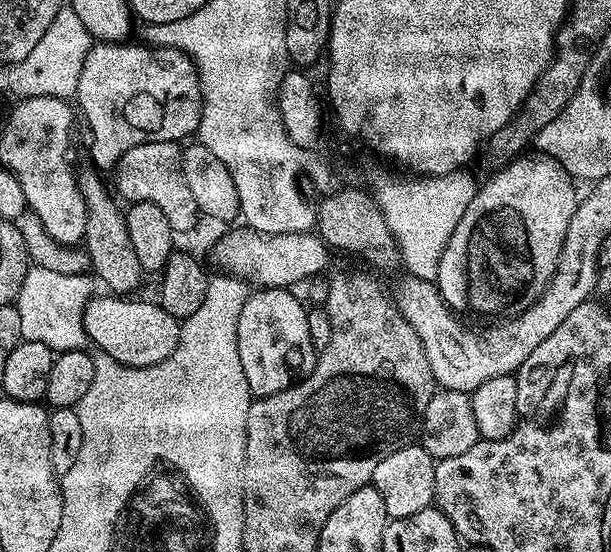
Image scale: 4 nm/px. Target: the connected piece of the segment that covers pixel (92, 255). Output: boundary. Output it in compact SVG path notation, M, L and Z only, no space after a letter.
M88 168L88 169L89 169L89 170L85 170L85 171L83 171L83 172L80 171L80 173L77 174L77 187L79 188L79 192L80 192L81 195L83 196L83 204L84 204L85 207L87 208L87 224L85 225L85 237L84 237L84 239L83 239L83 247L85 246L86 252L89 253L89 262L90 262L91 265L93 265L93 270L94 270L94 271L92 270L92 273L95 275L95 278L96 278L96 274L95 274L95 273L97 273L97 278L98 278L98 280L101 281L103 285L105 285L105 286L110 286L110 288L108 288L108 289L109 289L110 291L112 291L112 293L113 293L114 295L120 295L120 296L129 296L129 295L132 295L132 294L133 294L132 290L135 289L136 286L139 285L140 282L141 282L141 277L143 277L143 271L142 271L141 265L139 264L138 258L135 257L135 248L133 247L133 245L131 245L131 236L130 236L130 234L127 233L127 220L125 219L125 210L122 209L122 207L120 207L120 208L117 207L118 199L117 199L116 197L114 197L114 195L111 193L110 187L107 185L107 182L106 182L106 186L107 186L107 187L105 187L105 182L104 182L103 179L101 179L101 178L104 178L104 177L102 177L102 175L101 175L100 173L98 173L98 171L97 171L96 169L93 169L93 168Z

